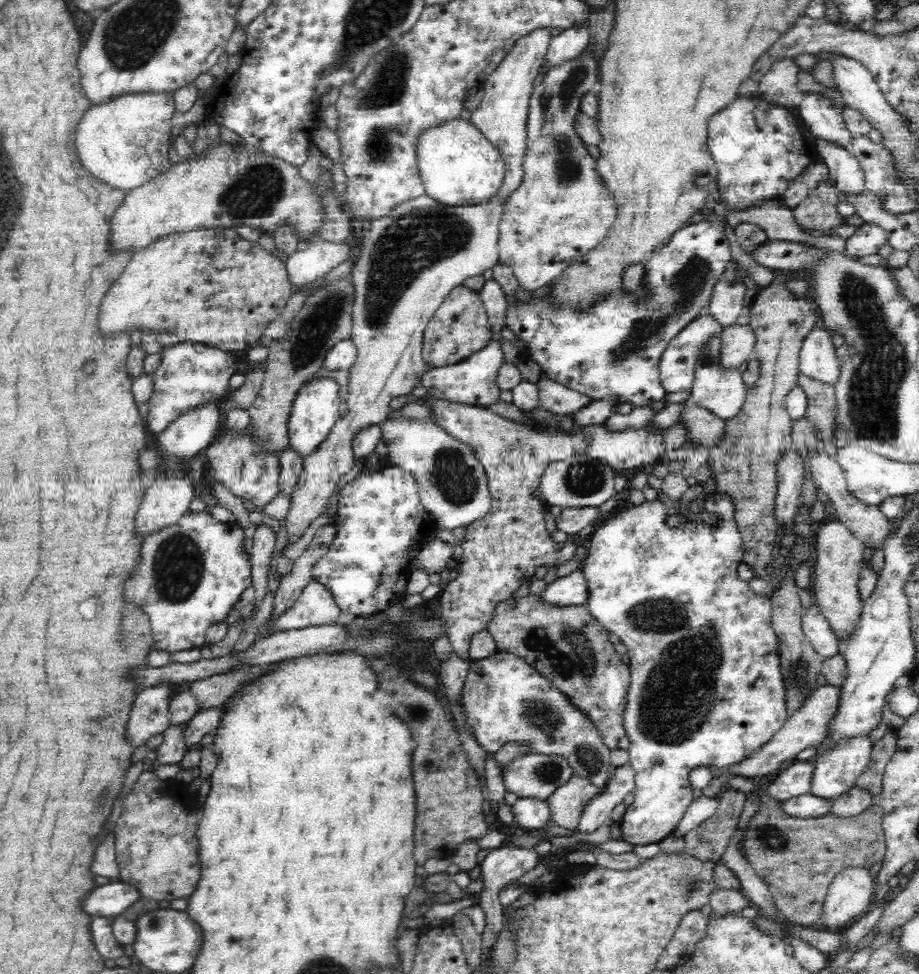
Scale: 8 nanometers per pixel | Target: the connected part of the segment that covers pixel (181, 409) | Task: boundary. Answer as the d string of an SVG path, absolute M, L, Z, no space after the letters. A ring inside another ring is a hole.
M180 341L172 347L163 348L158 355L160 366L152 374L153 393L148 402L149 412L146 420L148 430L156 434L196 407L216 404L222 400L226 390L230 388L230 377L238 370L238 363L228 352L201 343Z

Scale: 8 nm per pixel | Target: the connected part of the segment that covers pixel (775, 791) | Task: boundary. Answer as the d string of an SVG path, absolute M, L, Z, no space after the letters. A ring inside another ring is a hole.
M795 761L793 765L778 772L778 776L764 791L765 795L779 801L806 794L810 790L812 772L815 765L812 761Z

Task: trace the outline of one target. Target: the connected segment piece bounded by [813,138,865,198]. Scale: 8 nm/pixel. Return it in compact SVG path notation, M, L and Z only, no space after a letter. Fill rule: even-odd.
M814 138L819 161L825 163L829 170L832 184L840 197L858 197L865 189L865 176L856 157L850 151L828 141Z

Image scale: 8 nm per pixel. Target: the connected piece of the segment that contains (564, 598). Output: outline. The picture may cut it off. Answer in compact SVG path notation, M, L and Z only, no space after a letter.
M580 568L571 572L568 576L556 579L546 585L539 595L541 600L549 605L580 606L589 598L586 577Z

